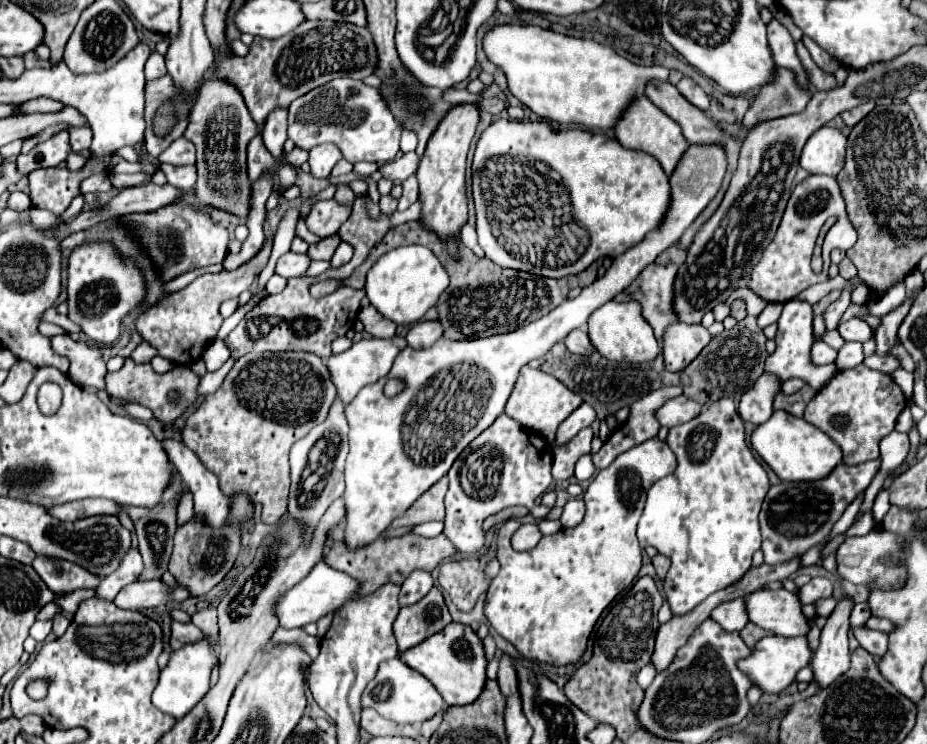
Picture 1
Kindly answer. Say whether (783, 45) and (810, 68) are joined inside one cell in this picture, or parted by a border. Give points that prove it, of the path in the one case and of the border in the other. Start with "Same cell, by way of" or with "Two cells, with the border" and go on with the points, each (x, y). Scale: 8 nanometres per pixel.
Two cells, with the border (796, 41), (796, 53), (799, 57), (799, 60), (801, 61), (804, 71), (806, 72), (808, 78), (808, 86)

